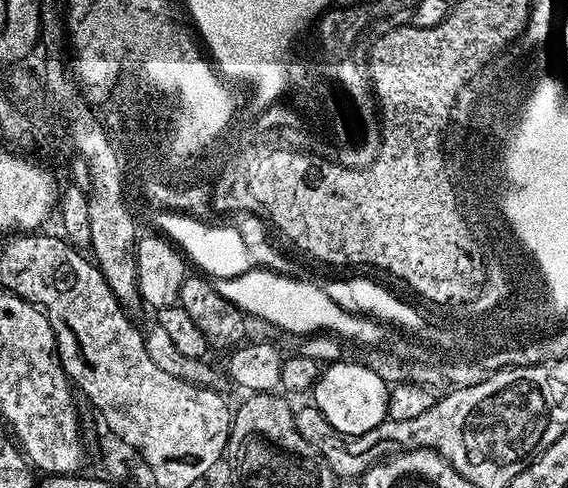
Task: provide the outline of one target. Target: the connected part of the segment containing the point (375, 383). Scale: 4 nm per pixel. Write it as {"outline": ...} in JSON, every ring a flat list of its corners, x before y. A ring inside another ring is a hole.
{"outline":[[329,363,321,370,316,386,310,395,314,397,315,407,320,410,322,417,334,425,334,429,342,436,361,435,370,433,380,423,388,418,389,384,380,376,374,366,367,367,364,363]]}

